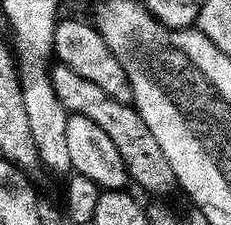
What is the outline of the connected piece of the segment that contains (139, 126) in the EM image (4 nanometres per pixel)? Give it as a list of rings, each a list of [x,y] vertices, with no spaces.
[[[57,63],[51,67],[52,81],[54,82],[55,93],[58,94],[59,101],[65,109],[73,115],[80,115],[90,118],[95,125],[101,126],[106,131],[114,146],[118,149],[118,154],[122,155],[123,164],[127,168],[128,177],[148,192],[162,194],[170,191],[176,186],[176,176],[166,159],[166,154],[154,139],[154,134],[150,133],[150,128],[146,122],[142,121],[142,116],[138,114],[135,107],[129,103],[118,103],[116,99],[110,98],[100,86],[94,82],[87,81],[74,70],[70,70],[62,63]]]

